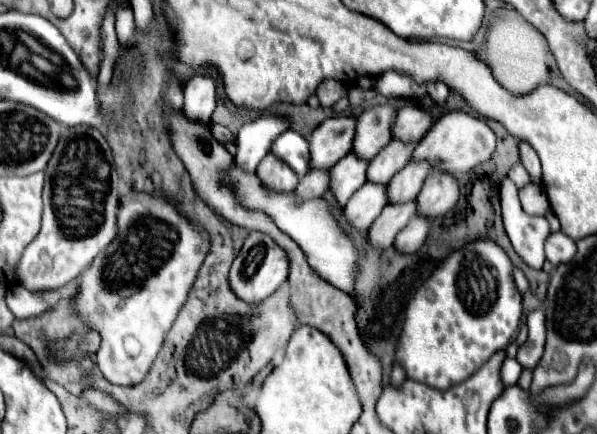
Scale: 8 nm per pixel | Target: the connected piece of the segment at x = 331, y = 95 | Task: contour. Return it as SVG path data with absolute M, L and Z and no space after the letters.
M324 80L324 82L318 86L316 96L318 96L320 104L328 108L328 106L336 104L336 102L344 96L344 92L346 92L346 88L344 88L340 82L336 82L336 80Z

